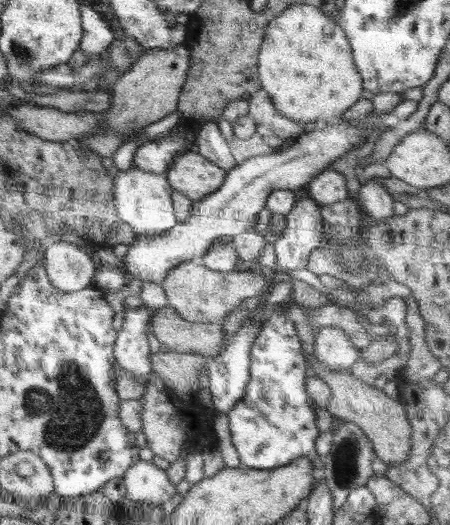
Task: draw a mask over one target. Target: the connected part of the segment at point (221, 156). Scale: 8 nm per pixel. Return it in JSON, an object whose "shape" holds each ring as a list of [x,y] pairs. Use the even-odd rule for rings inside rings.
{"shape":[[[207,121],[201,124],[193,149],[201,154],[207,162],[213,163],[215,167],[219,167],[225,172],[231,171],[238,165],[220,133],[217,121]]]}

